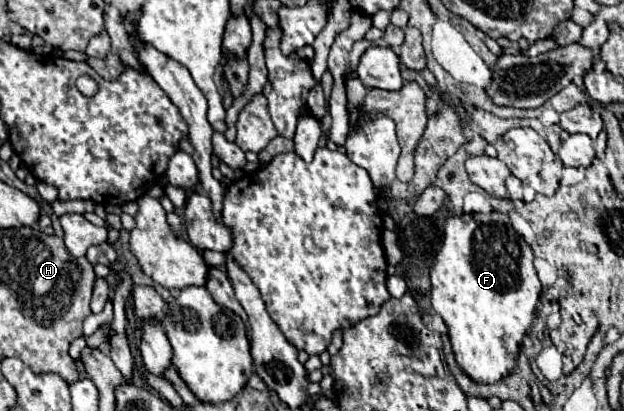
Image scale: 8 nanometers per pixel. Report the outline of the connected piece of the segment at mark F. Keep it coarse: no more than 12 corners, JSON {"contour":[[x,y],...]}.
{"contour":[[502,213],[446,221],[432,307],[474,383],[516,369],[542,291]]}

